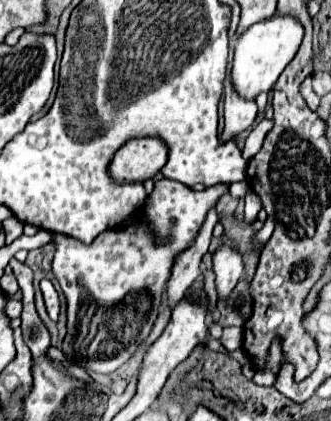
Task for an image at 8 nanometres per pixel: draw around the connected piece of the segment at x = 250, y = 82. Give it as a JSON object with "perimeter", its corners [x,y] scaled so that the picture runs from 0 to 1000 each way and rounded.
{"perimeter":[[[825,38],[813,48],[764,57],[710,105],[710,143],[698,162],[698,200],[716,223],[746,238],[770,238],[776,223],[813,219],[861,166],[915,90],[915,62],[885,38]]]}

